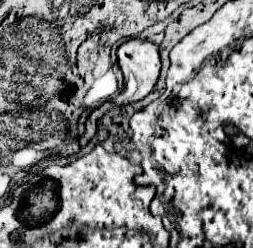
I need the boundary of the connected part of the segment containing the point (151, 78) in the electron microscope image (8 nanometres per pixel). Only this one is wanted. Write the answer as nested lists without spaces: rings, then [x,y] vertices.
[[[129,39],[129,41],[121,43],[119,49],[117,49],[117,63],[119,63],[119,69],[121,69],[121,73],[123,73],[123,83],[125,83],[125,85],[123,85],[123,91],[121,91],[115,99],[103,103],[103,105],[99,105],[97,109],[91,111],[89,119],[85,121],[85,133],[79,137],[79,145],[81,145],[81,147],[85,147],[85,145],[89,143],[89,139],[95,135],[95,131],[97,131],[97,119],[99,119],[105,111],[109,111],[109,109],[113,109],[113,107],[121,107],[121,105],[133,103],[133,101],[141,101],[143,97],[147,97],[147,95],[153,91],[153,85],[155,85],[155,81],[157,81],[157,77],[159,77],[159,71],[161,71],[159,47],[157,47],[155,43],[151,43],[151,41]]]

